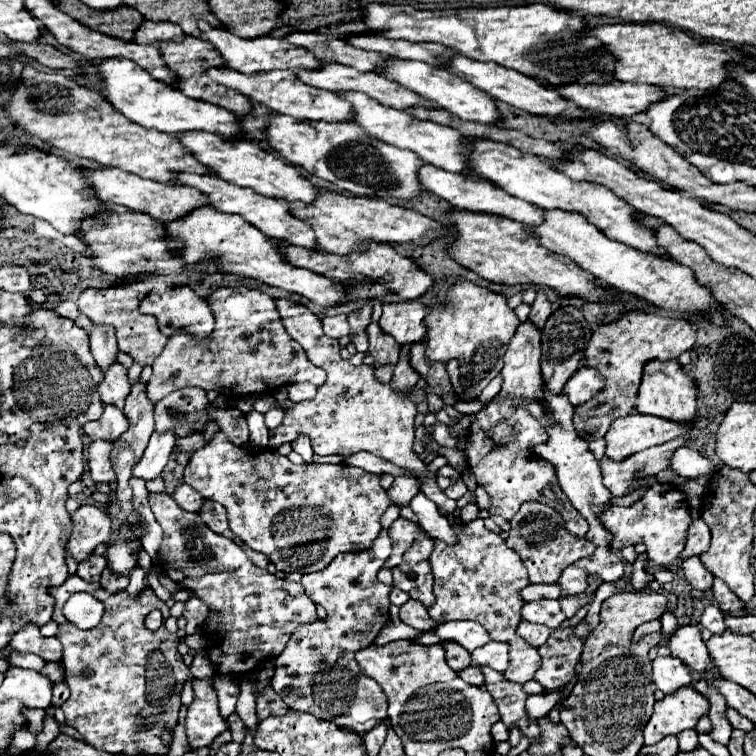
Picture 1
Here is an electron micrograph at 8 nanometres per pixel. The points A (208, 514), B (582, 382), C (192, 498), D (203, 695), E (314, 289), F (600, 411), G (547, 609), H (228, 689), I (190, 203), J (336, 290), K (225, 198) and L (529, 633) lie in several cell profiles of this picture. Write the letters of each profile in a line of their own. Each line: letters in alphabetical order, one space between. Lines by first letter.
A
B
C
D
E J
F
G
H
I
K
L

